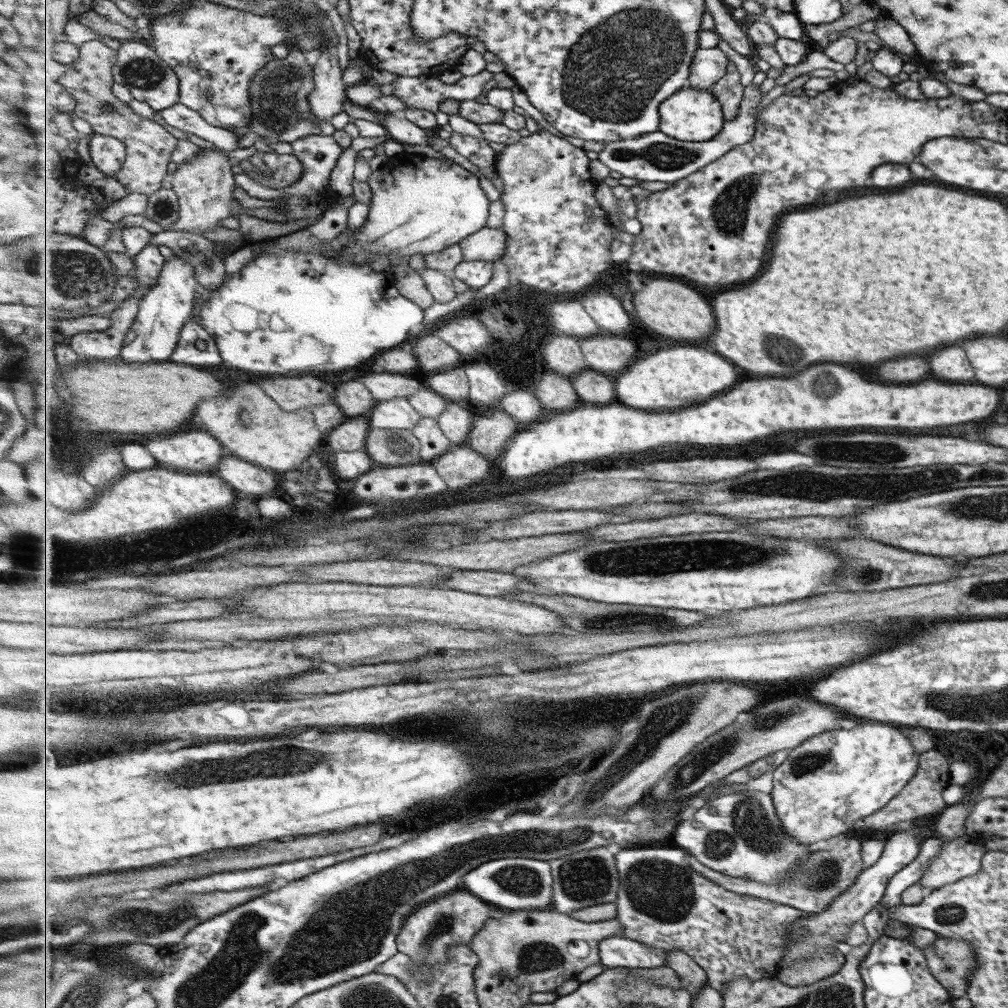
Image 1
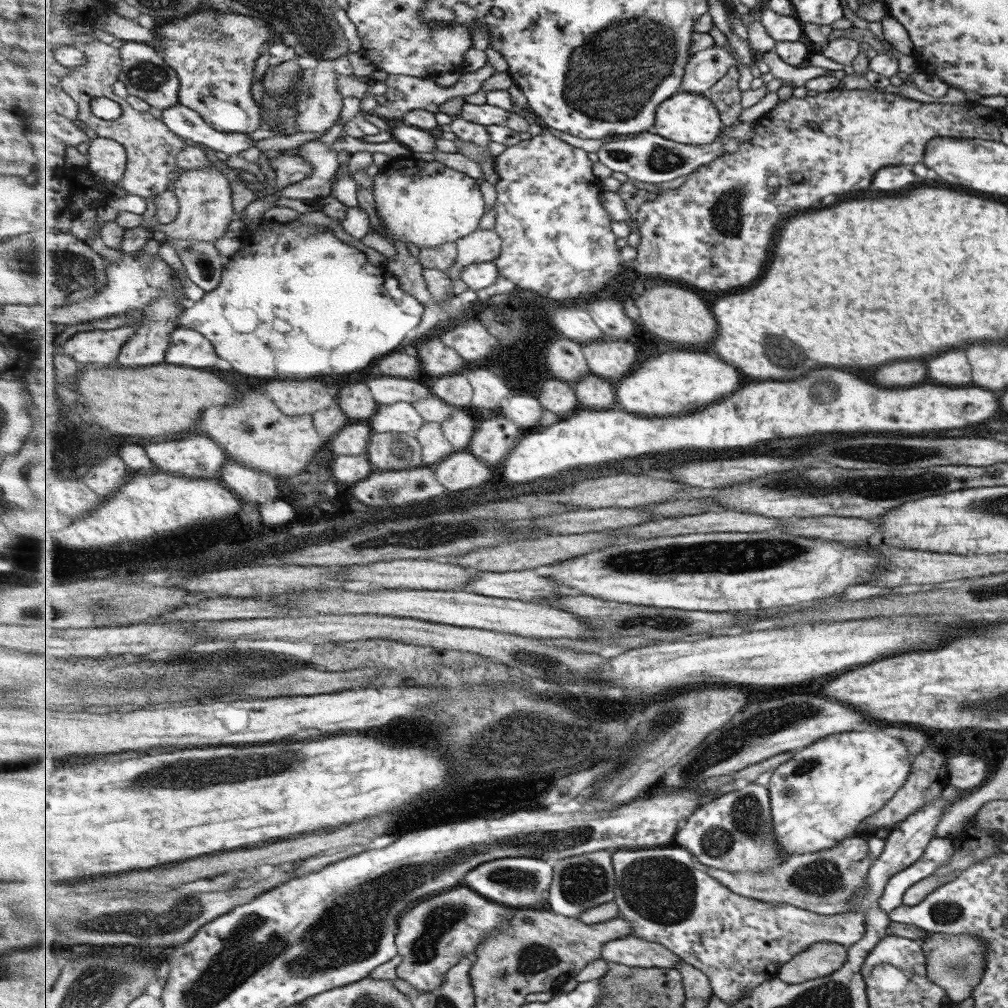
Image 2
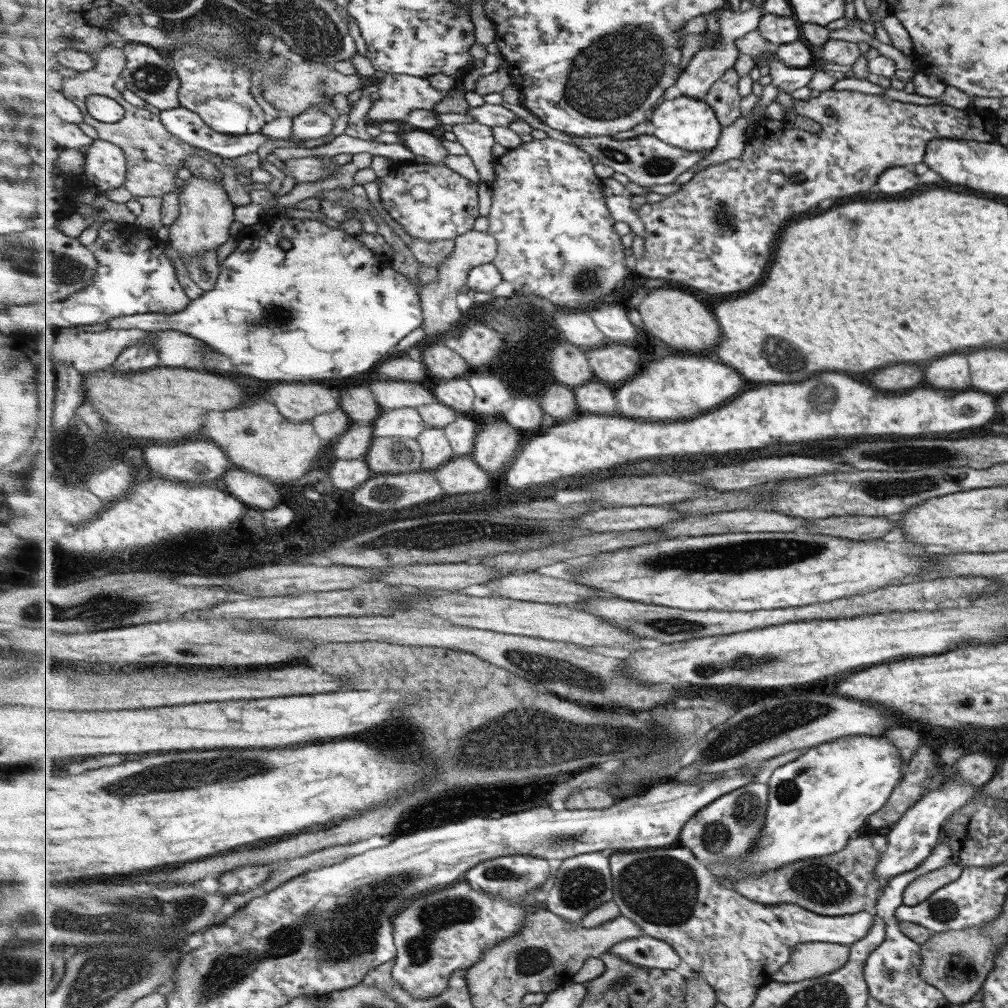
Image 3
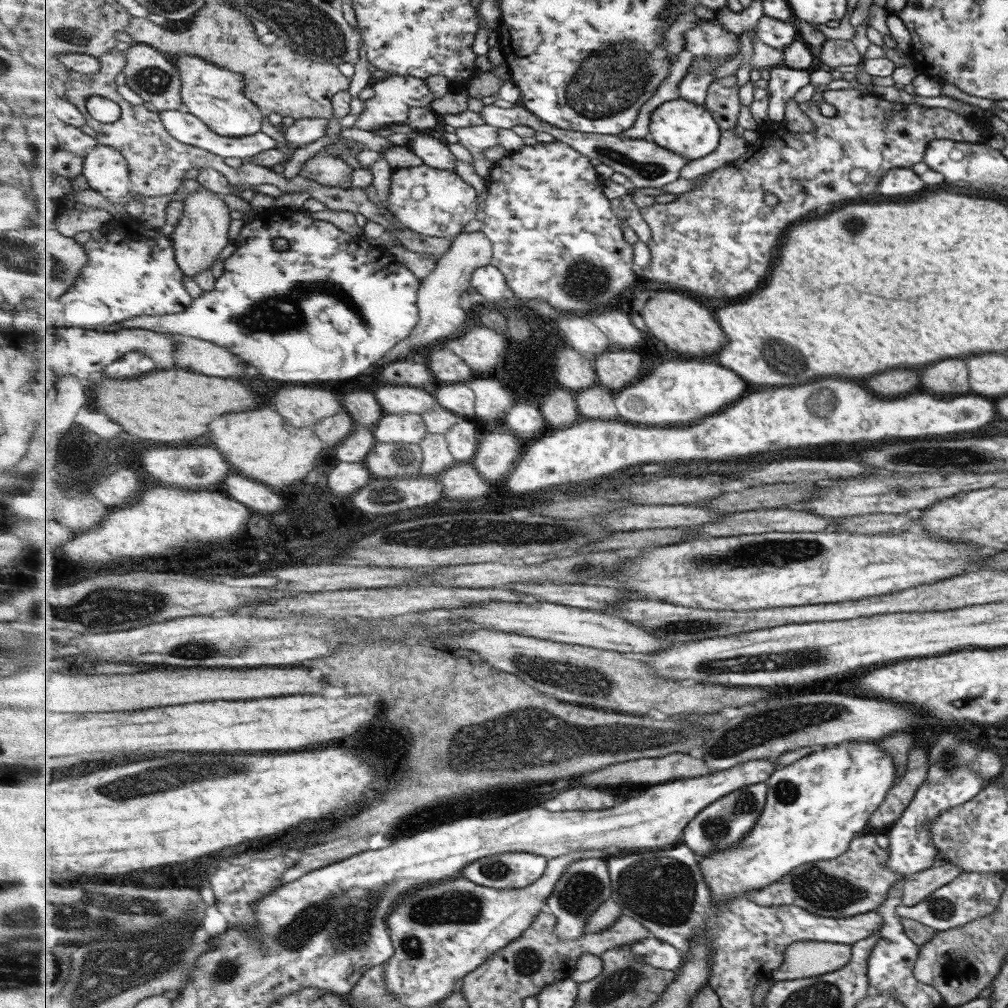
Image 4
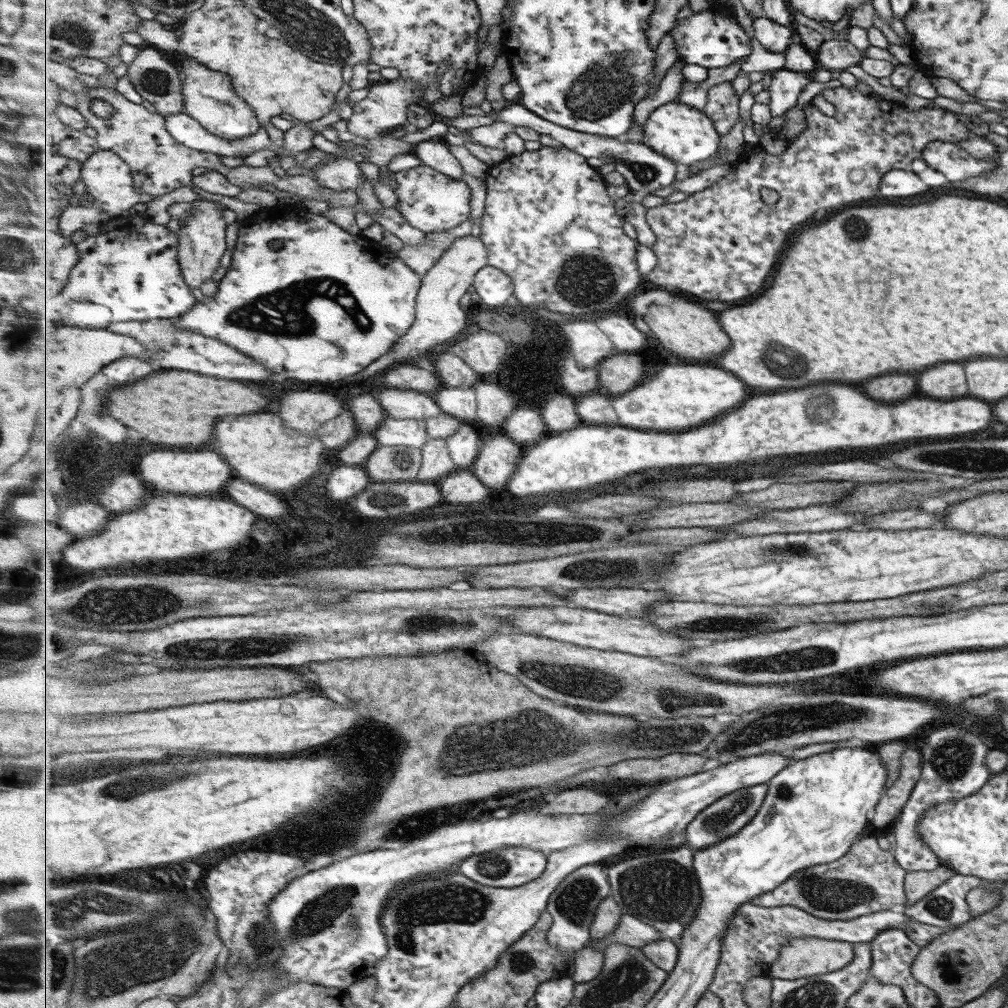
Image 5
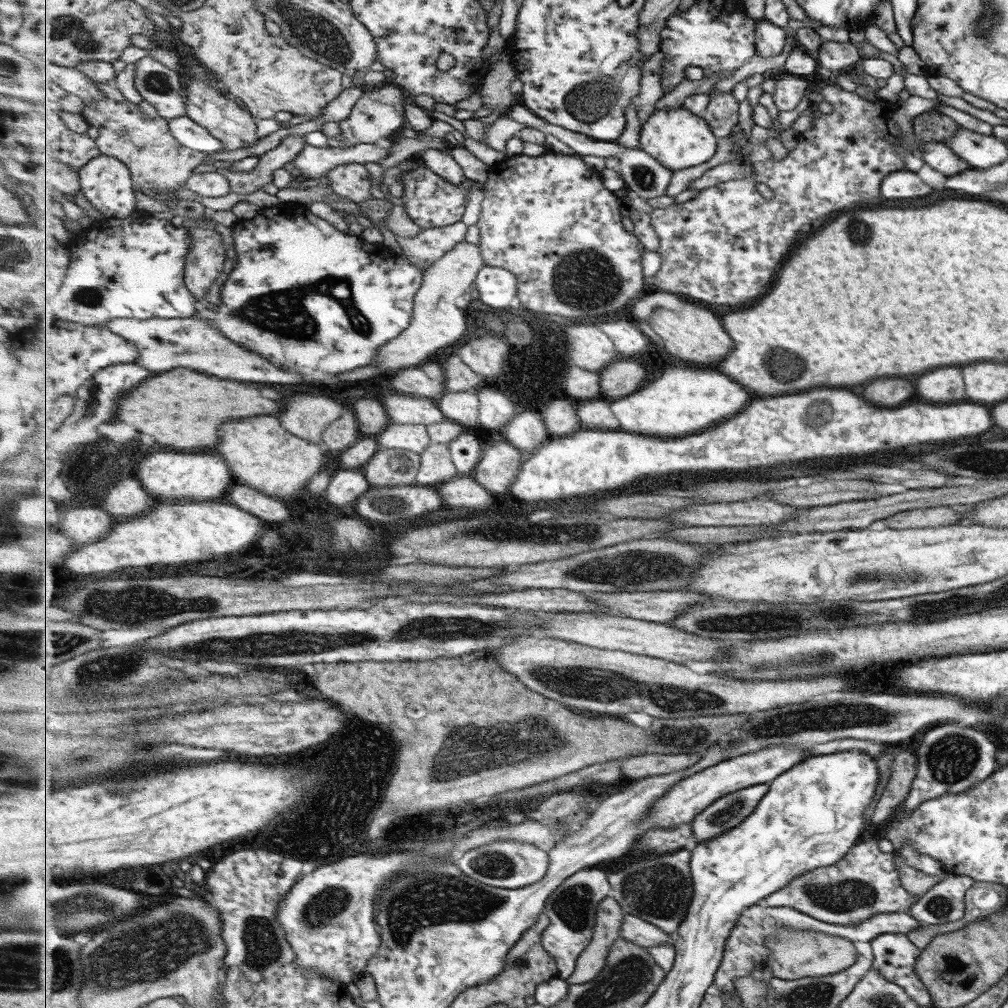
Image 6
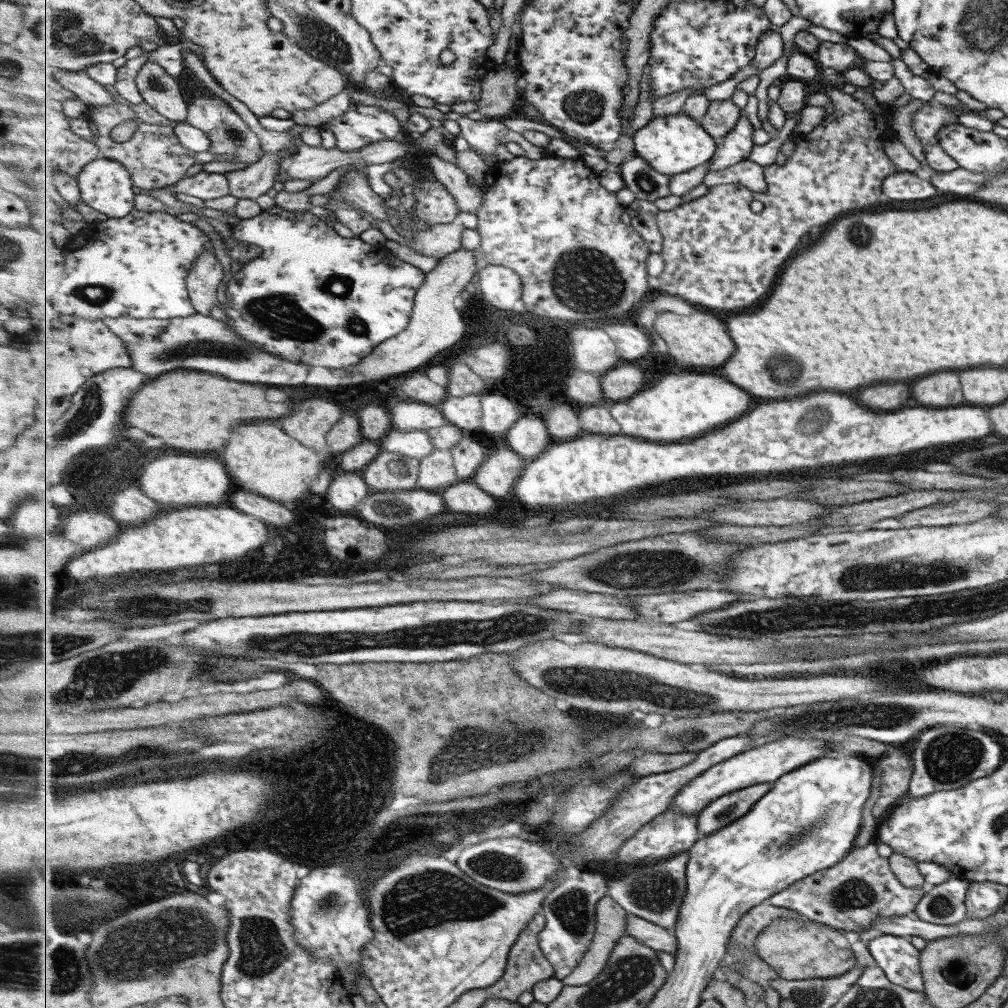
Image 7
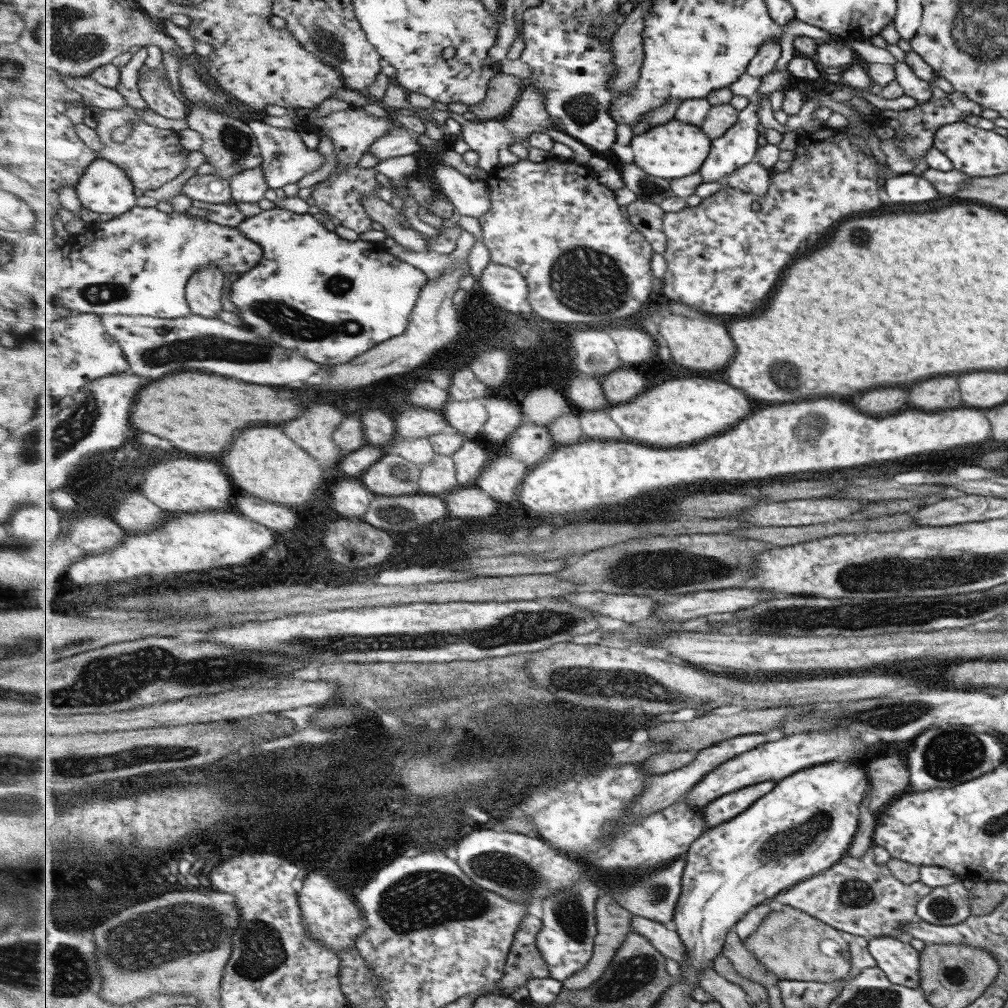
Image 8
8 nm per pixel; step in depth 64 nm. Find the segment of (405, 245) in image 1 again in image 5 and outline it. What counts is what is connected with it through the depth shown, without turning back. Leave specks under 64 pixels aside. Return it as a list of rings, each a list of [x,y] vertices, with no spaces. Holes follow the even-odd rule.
[[[420,164],[412,169],[394,174],[396,179],[396,209],[406,222],[423,232],[443,232],[452,230],[470,220],[472,211],[472,188],[463,180],[439,172],[430,166]]]

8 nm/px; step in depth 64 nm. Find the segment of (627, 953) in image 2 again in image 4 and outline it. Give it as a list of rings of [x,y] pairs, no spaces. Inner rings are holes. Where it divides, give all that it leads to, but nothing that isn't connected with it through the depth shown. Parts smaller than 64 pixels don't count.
[[[656,937],[647,938],[647,940],[641,940],[637,942],[637,944],[633,944],[633,946],[629,945],[624,948],[631,949],[635,957],[639,957],[639,959],[645,960],[647,964],[655,968],[674,971],[677,970],[677,968],[681,969],[681,966],[683,966],[683,954],[677,948],[675,948],[675,946],[669,944],[669,942],[657,939]]]

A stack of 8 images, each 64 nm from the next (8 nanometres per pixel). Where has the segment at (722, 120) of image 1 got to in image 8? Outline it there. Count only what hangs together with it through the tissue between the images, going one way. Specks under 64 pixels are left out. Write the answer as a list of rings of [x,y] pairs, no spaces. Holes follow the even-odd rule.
[[[673,118],[666,124],[641,131],[632,137],[629,144],[634,154],[632,163],[643,167],[650,175],[672,182],[700,170],[703,163],[710,158],[713,140],[701,127]]]

